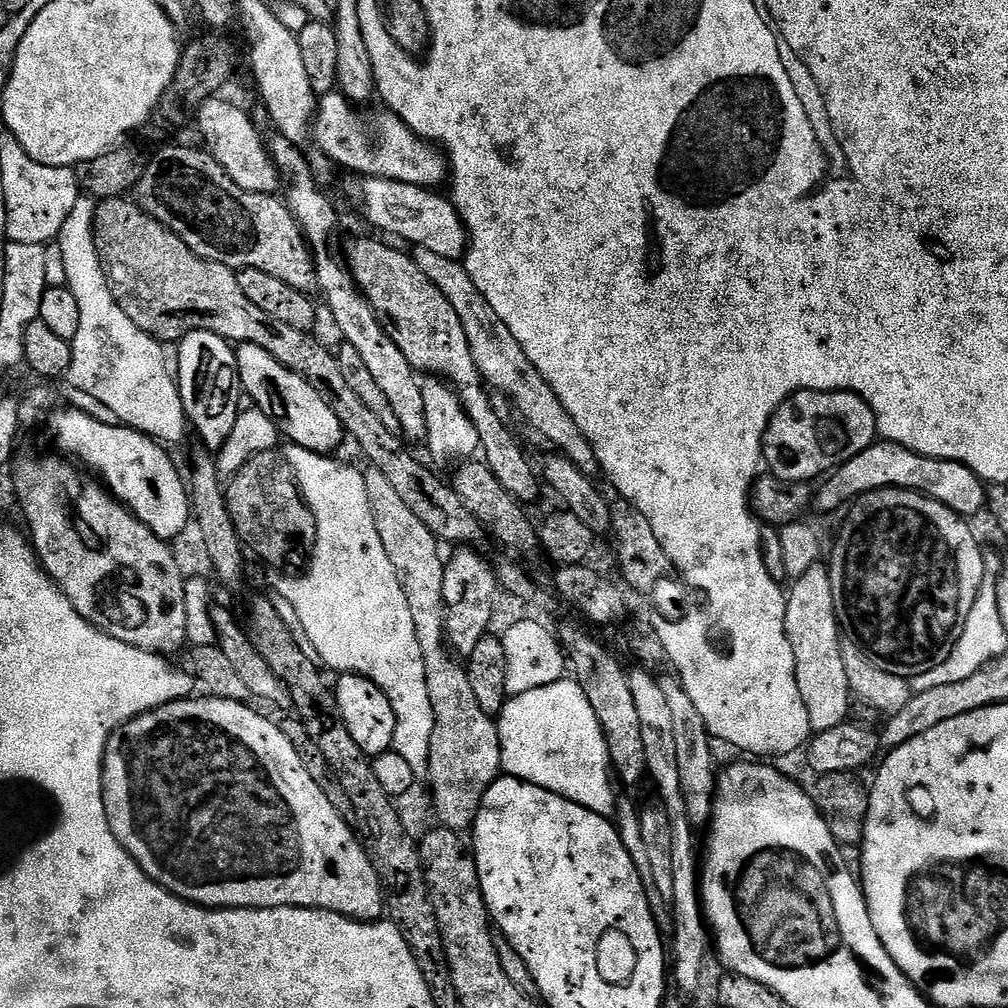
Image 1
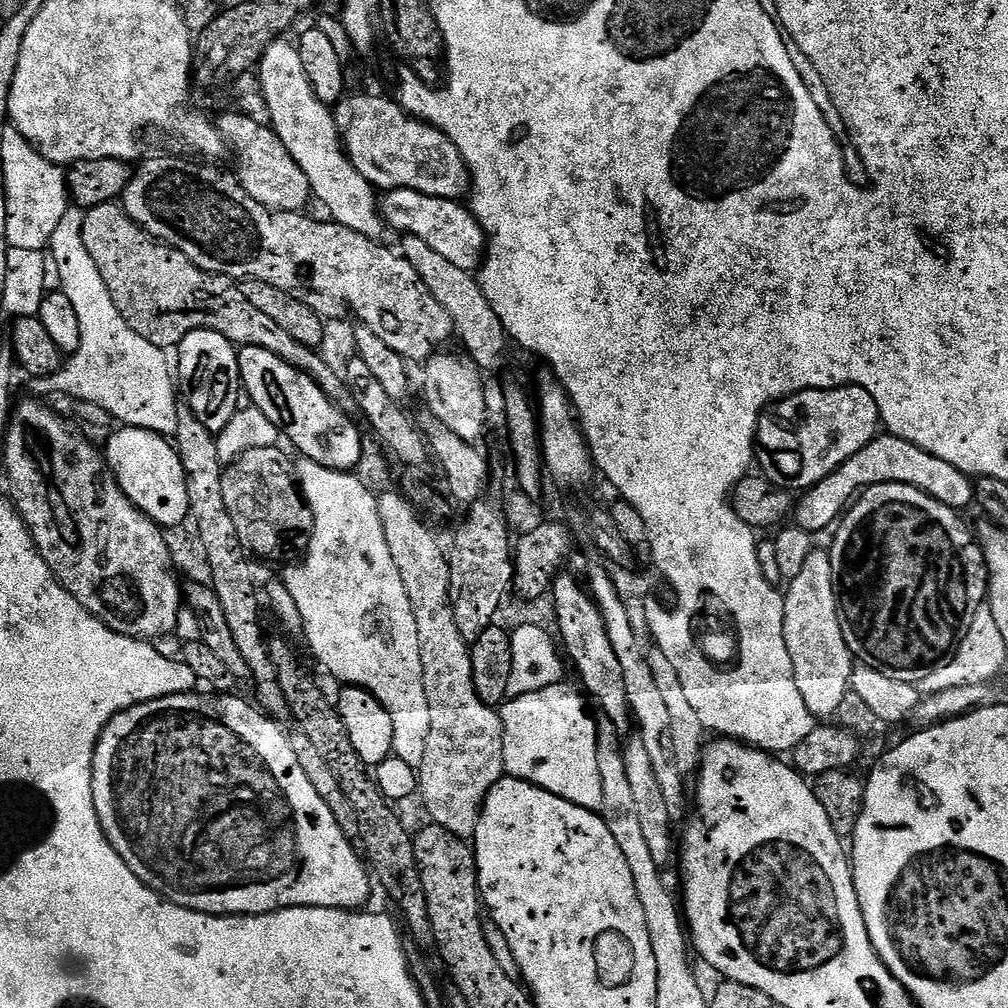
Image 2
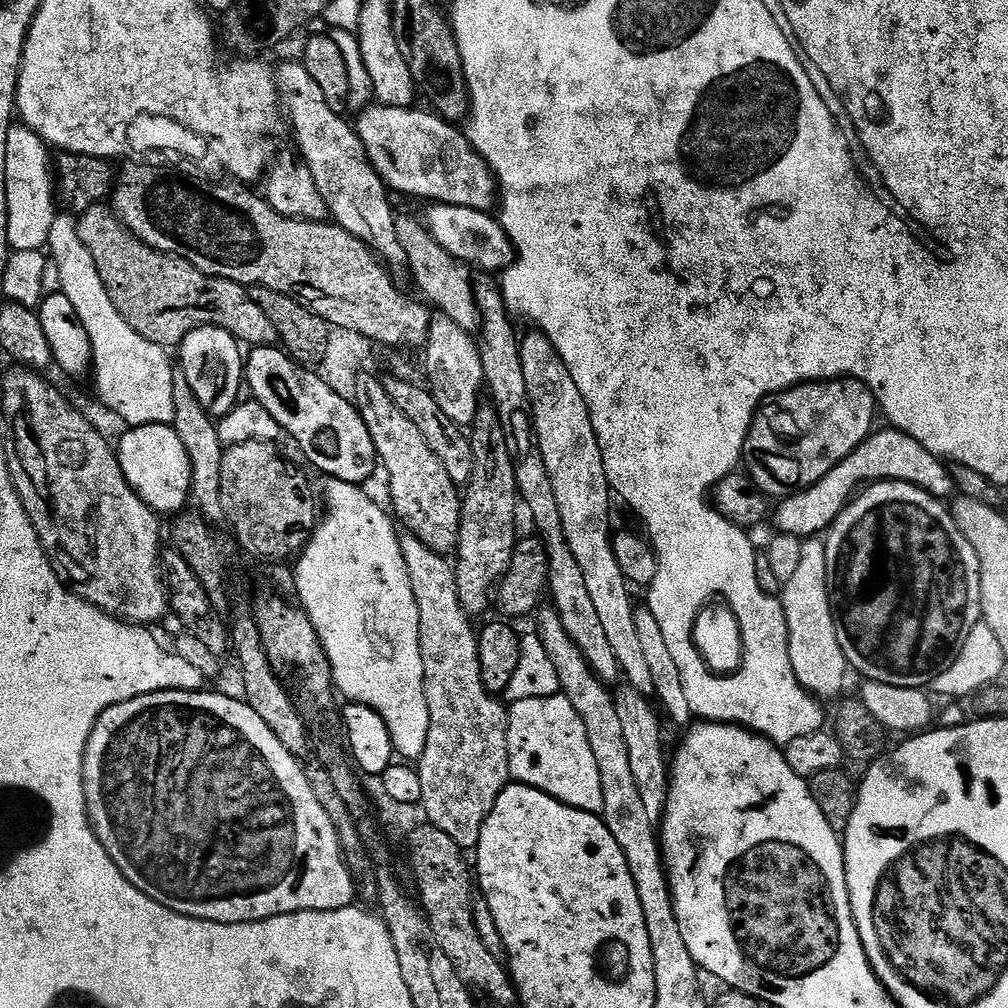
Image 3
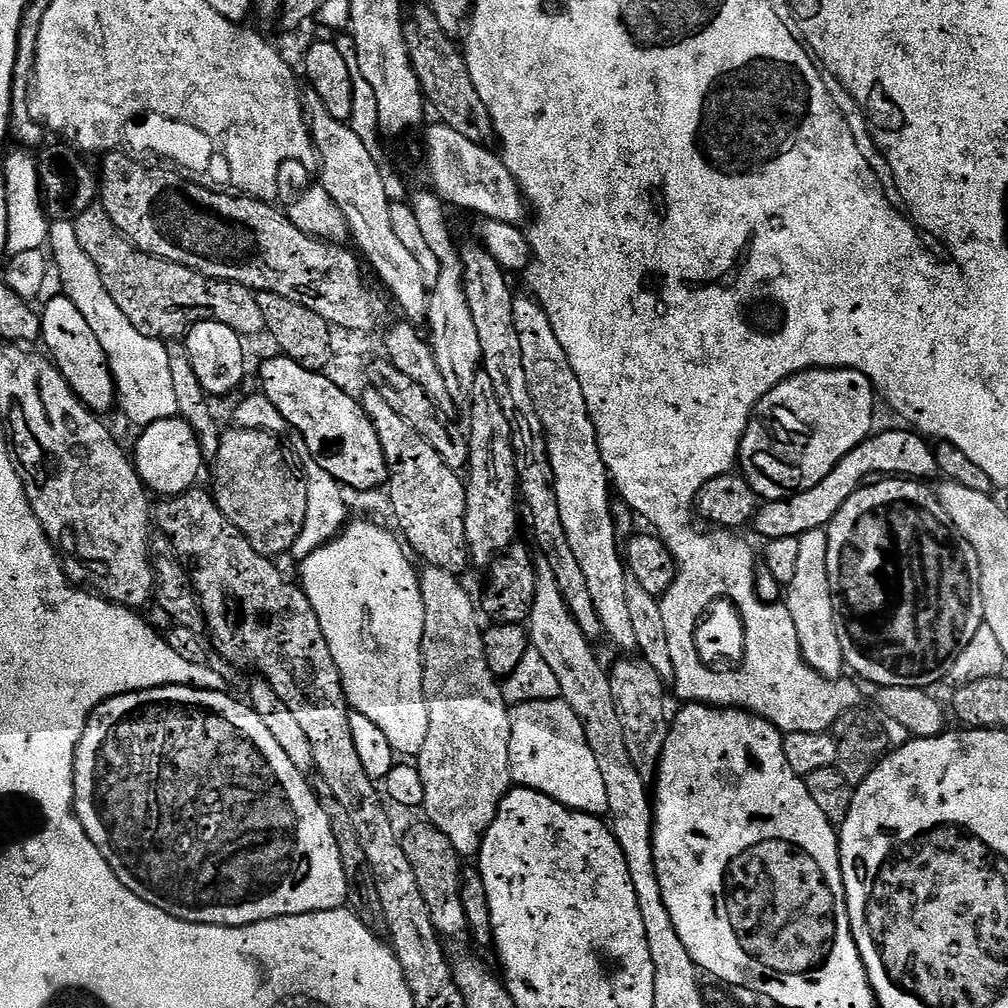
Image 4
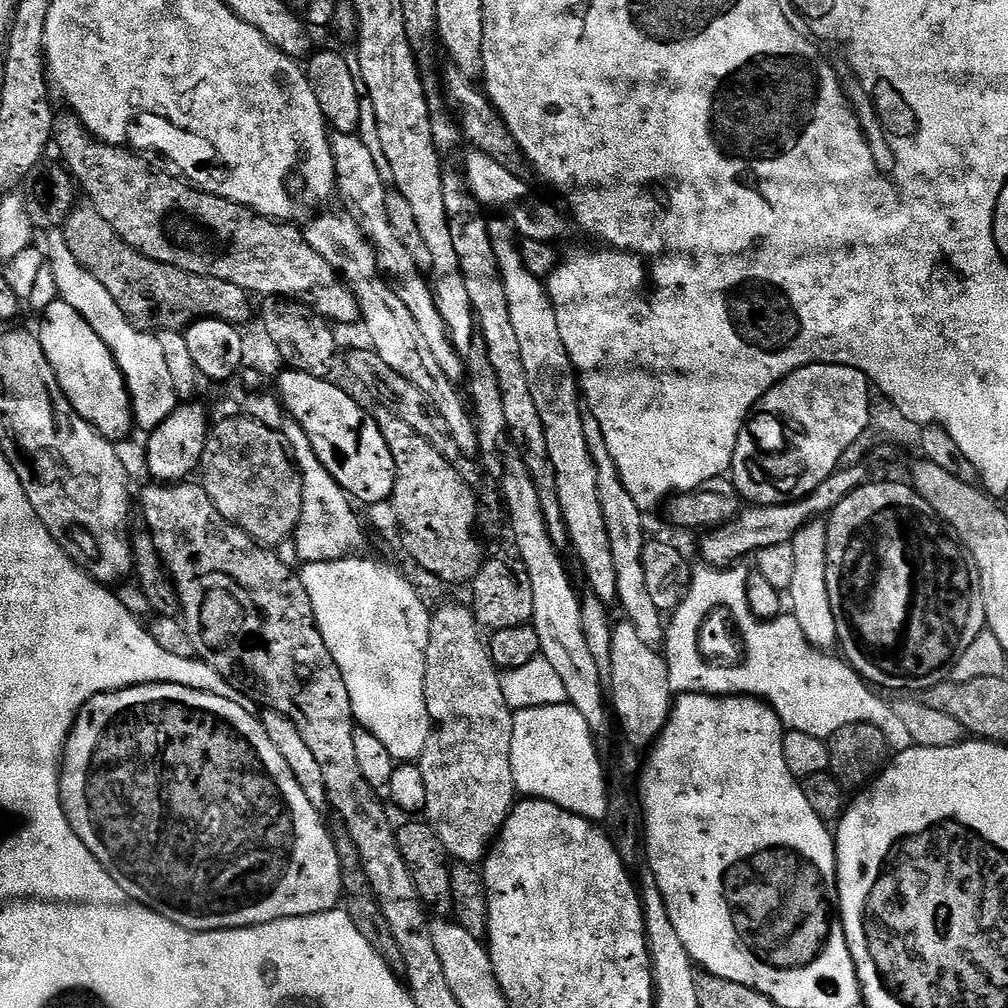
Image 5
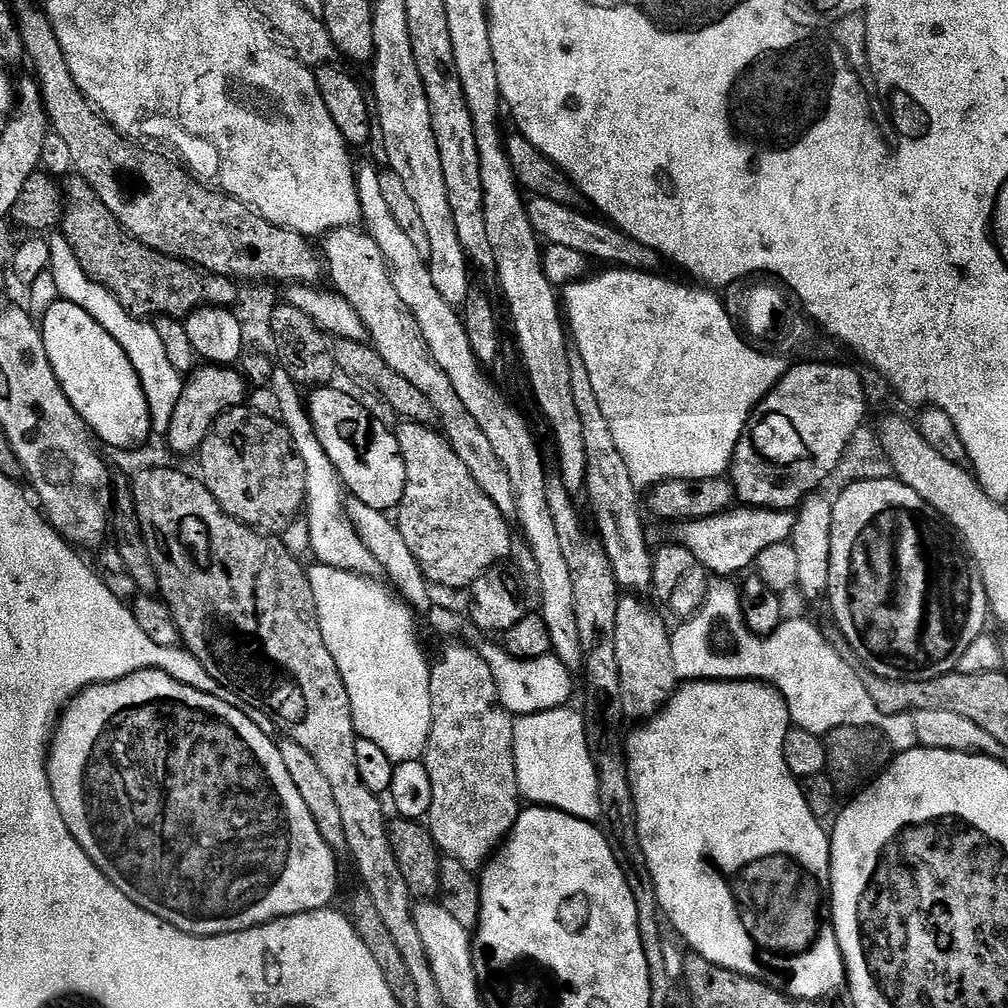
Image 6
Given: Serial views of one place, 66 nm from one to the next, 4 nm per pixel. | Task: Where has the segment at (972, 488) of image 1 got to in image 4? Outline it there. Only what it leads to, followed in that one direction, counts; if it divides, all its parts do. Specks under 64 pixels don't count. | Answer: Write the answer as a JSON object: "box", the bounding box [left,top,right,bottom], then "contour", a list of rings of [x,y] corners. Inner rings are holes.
{"box":[754,428,937,541],"contour":[[[896,428],[893,432],[880,432],[868,437],[846,458],[810,490],[795,492],[781,500],[769,500],[756,509],[754,529],[765,541],[774,538],[799,538],[810,530],[827,529],[828,523],[836,517],[838,510],[869,478],[907,478],[917,482],[928,482],[937,475],[936,453],[933,445],[915,430]],[[901,428],[901,429],[900,429]],[[908,431],[908,432],[903,432]],[[880,432],[880,433],[879,433]],[[928,444],[929,445],[928,445]],[[868,476],[868,477],[867,477]]]}

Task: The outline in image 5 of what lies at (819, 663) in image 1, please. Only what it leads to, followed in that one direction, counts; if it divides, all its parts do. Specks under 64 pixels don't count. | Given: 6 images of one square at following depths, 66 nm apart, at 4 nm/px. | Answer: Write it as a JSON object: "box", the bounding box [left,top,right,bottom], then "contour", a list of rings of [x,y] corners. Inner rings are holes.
{"box":[786,519,837,650],"contour":[[[823,519],[809,521],[794,534],[794,578],[786,593],[787,603],[792,603],[790,614],[802,626],[808,643],[816,650],[832,650],[837,647],[834,610],[830,606],[830,590],[826,586],[826,558],[828,557],[828,526]]]}

